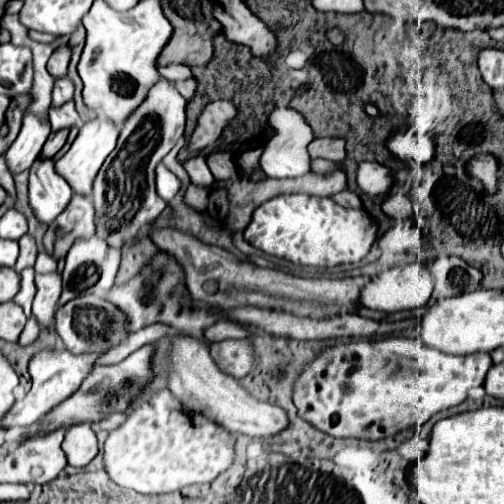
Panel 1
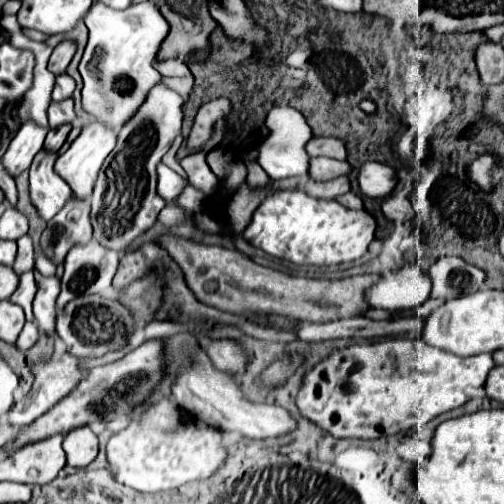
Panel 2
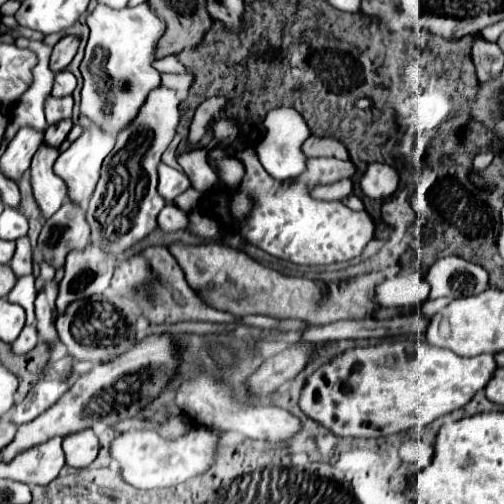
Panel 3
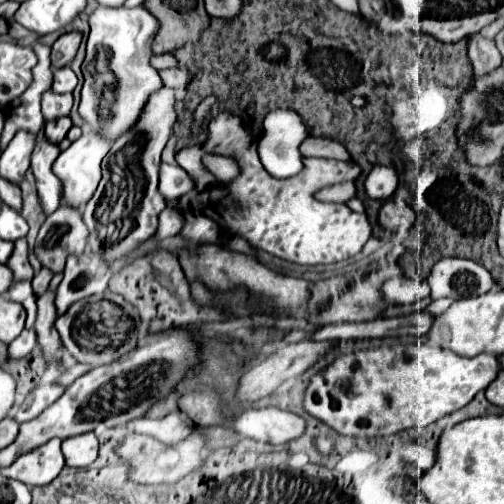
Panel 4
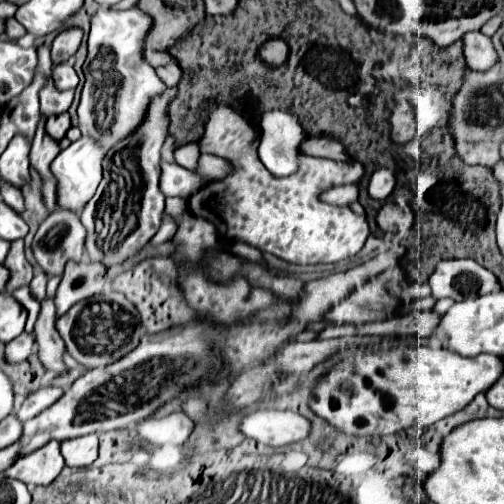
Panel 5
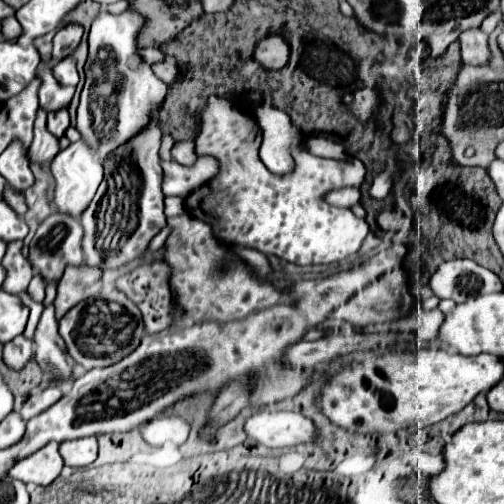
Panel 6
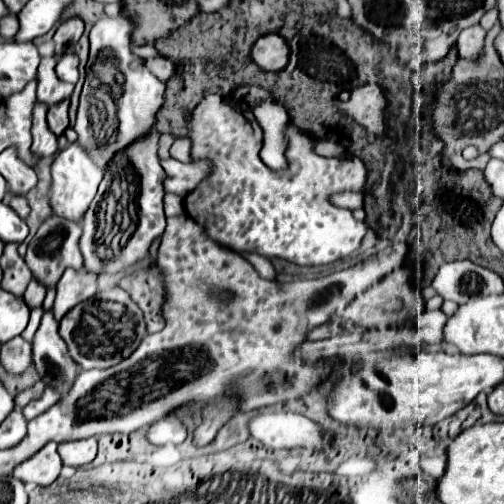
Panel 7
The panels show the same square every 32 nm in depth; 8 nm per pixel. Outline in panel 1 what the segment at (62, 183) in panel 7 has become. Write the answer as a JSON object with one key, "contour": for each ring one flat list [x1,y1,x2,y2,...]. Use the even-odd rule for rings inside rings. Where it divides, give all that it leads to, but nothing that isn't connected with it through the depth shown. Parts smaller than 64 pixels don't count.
{"contour":[[98,118,88,120,80,128,80,132,78,132,76,140,72,142,70,150,56,162,56,172,72,186,74,192,90,194,92,192,92,182,94,182,100,166,104,164,108,154,116,148,118,136,120,136,120,126,112,124,112,120,98,120]]}

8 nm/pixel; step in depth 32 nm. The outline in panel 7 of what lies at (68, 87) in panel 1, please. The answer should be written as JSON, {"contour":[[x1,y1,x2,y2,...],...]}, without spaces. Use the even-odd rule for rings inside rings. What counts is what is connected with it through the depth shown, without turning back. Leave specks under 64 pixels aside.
{"contour":[[64,54,58,60,56,76,60,76,60,80,70,82,70,84,78,82,78,58,76,58,76,54]]}

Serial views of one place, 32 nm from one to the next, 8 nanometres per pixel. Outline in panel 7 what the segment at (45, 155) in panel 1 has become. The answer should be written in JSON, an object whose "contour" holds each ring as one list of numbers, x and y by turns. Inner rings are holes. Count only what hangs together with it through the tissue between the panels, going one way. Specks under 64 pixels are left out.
{"contour":[[60,102,58,106,48,108,48,128,56,136,64,134,64,130,68,128,68,102]]}

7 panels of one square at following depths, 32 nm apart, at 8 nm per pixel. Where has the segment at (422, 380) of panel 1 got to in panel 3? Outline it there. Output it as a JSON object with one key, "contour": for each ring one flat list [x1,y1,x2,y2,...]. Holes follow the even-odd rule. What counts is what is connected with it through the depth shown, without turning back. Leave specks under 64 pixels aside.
{"contour":[[380,342,376,346,356,346,336,354,330,362,312,372,300,392,300,410,328,428,336,436,350,438,380,438,398,434,414,426,426,426,432,420,462,408,470,402,472,394,486,386,496,368,494,354,484,352,472,358,460,358,446,348,432,346,428,342]]}

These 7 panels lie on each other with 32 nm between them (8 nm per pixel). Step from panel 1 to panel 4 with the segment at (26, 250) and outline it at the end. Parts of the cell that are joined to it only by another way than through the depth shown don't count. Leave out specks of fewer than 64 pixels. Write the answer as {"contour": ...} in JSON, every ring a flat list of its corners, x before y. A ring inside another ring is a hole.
{"contour":[[20,238,14,242,14,252,8,260,8,268,14,272,14,282,32,278,32,266,28,260,28,242,26,238]]}

